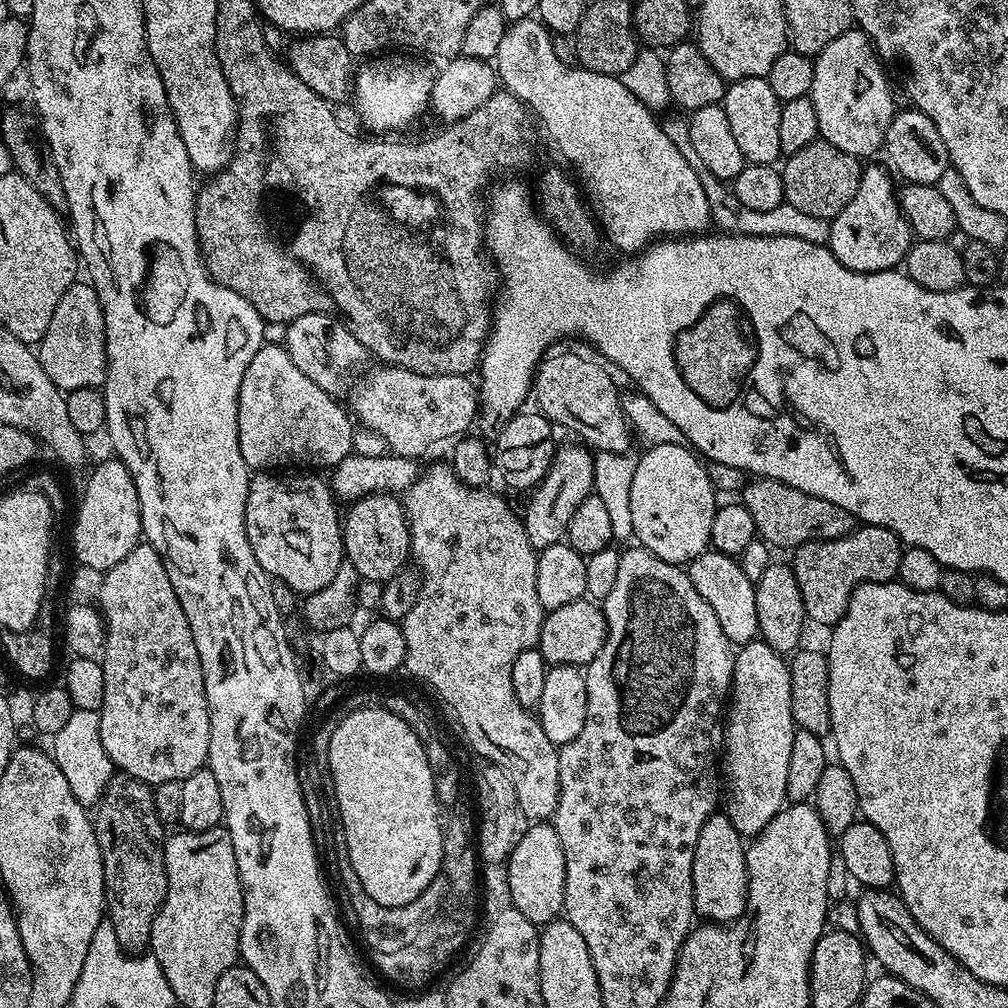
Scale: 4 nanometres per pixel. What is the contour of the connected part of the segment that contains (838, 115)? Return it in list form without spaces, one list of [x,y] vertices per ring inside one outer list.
[[[856,26],[834,38],[814,60],[810,95],[818,114],[819,139],[857,158],[872,156],[883,149],[886,130],[890,130],[890,122],[898,111],[888,76],[880,63],[873,41]]]

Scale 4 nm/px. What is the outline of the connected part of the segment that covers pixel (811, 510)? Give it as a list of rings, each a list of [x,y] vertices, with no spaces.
[[[749,479],[743,485],[743,492],[742,503],[750,510],[750,518],[754,518],[759,539],[768,541],[776,550],[795,550],[806,542],[849,536],[858,524],[850,510],[842,510],[842,506],[834,506],[834,502],[826,502],[826,498],[814,498],[814,494],[806,494],[777,480]]]

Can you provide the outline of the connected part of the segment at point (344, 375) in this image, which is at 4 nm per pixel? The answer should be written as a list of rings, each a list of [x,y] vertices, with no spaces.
[[[311,312],[302,314],[302,318],[293,320],[287,325],[288,332],[282,339],[283,347],[288,349],[290,358],[294,358],[294,366],[310,378],[310,382],[318,382],[326,394],[340,398],[349,391],[348,379],[352,371],[366,359],[366,353],[362,342],[354,338],[354,334],[348,329],[347,324],[335,315],[326,312]]]

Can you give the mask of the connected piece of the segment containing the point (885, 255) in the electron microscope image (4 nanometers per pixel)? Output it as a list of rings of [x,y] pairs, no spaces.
[[[872,164],[868,168],[867,165],[860,174],[858,194],[854,194],[854,198],[850,198],[844,209],[831,220],[832,229],[828,235],[827,247],[831,248],[834,258],[838,258],[842,266],[855,272],[887,272],[903,265],[904,258],[914,243],[914,237],[908,219],[900,208],[897,185],[892,185],[891,179],[893,180],[893,177],[887,167],[879,168],[878,165]]]

